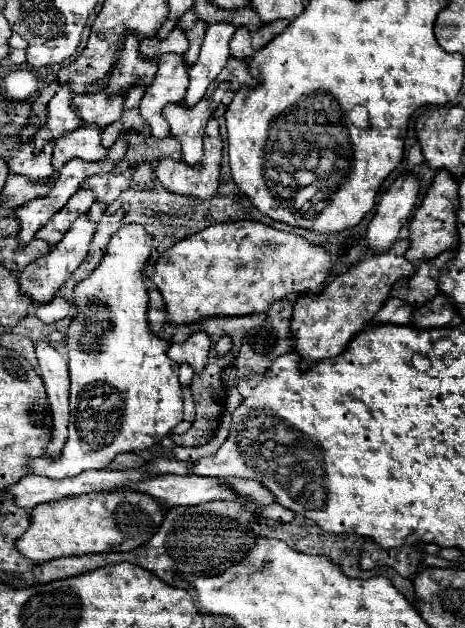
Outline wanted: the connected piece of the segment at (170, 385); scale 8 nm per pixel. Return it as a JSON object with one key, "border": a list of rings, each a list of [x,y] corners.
{"border":[[[127,223],[123,225],[117,233],[111,235],[111,241],[107,245],[105,257],[101,259],[101,263],[91,271],[91,275],[87,275],[83,281],[79,281],[73,287],[73,305],[77,307],[77,317],[71,319],[69,331],[67,331],[67,349],[69,349],[69,375],[71,375],[71,421],[69,421],[69,437],[65,441],[65,447],[61,451],[59,457],[29,457],[29,465],[27,465],[27,473],[31,475],[43,475],[49,479],[65,479],[65,477],[75,477],[87,469],[103,469],[109,461],[113,461],[113,457],[117,453],[125,453],[125,451],[139,451],[139,449],[147,449],[151,445],[155,445],[157,441],[161,441],[165,435],[169,435],[169,431],[181,423],[183,419],[183,397],[181,397],[181,385],[179,385],[179,365],[167,357],[167,349],[169,343],[163,341],[161,337],[157,337],[147,321],[147,305],[149,305],[149,293],[147,293],[147,285],[145,285],[145,265],[149,263],[153,251],[153,237],[147,233],[147,229],[139,223]]]}

